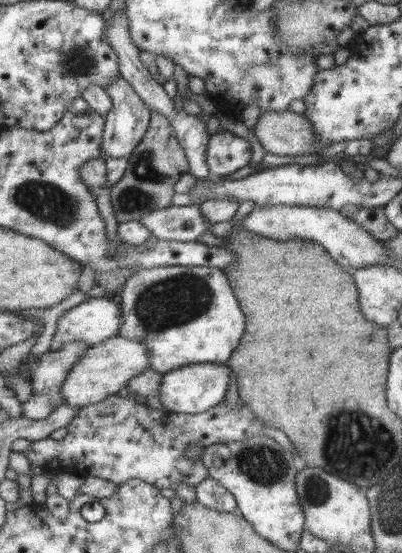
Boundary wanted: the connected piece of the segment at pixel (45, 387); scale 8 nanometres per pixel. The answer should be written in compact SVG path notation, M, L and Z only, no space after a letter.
M65 342L62 348L52 352L48 350L40 357L32 357L29 354L21 360L20 370L17 373L24 380L28 380L31 384L31 394L29 400L21 405L21 415L31 420L42 420L60 405L64 405L62 397L60 397L60 384L63 378L68 374L70 367L80 358L83 350L86 350L87 344L83 342Z

